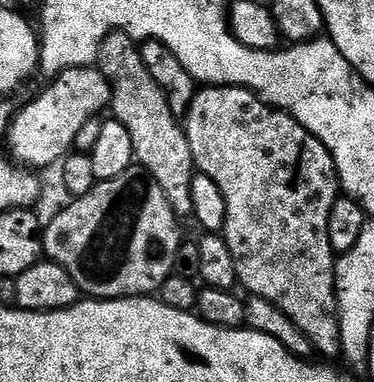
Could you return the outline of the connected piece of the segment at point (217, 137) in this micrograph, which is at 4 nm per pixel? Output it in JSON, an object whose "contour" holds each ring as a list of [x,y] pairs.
{"contour":[[[203,86],[195,90],[192,105],[186,108],[184,116],[184,130],[188,137],[188,145],[192,149],[194,166],[201,174],[216,181],[220,193],[224,193],[226,202],[226,225],[224,234],[228,241],[228,249],[232,249],[232,258],[236,260],[236,277],[238,278],[241,290],[246,290],[250,295],[264,297],[264,301],[272,301],[280,313],[292,317],[292,325],[308,337],[308,341],[314,346],[315,352],[320,356],[327,355],[327,360],[337,360],[342,354],[342,342],[340,341],[340,321],[338,320],[338,302],[336,301],[336,289],[334,288],[334,264],[336,256],[332,249],[332,241],[328,241],[328,217],[332,217],[332,205],[340,198],[340,184],[338,181],[338,170],[334,164],[333,157],[328,149],[315,135],[308,133],[304,125],[296,122],[287,111],[280,111],[271,107],[269,103],[258,98],[254,92],[247,87],[211,87]]]}

